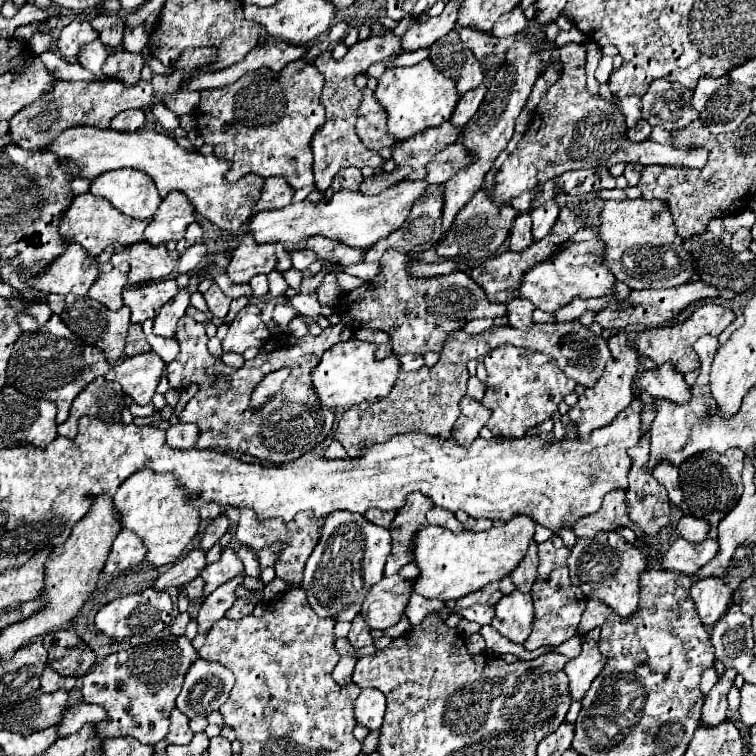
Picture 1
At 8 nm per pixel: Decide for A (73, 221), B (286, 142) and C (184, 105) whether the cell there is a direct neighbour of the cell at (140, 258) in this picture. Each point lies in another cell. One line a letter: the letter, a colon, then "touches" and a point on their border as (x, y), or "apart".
A: touches (133, 244)
B: apart
C: apart

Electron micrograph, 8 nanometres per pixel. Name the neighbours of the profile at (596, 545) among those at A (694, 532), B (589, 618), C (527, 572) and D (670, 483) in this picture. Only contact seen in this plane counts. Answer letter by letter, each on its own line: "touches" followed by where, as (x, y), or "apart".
A: apart
B: touches (602, 601)
C: apart
D: apart

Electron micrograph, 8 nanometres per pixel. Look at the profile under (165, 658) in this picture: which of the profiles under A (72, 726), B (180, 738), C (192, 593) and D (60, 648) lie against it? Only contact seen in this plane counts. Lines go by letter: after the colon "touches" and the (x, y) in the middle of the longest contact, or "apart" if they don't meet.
A: touches (103, 708)
B: touches (169, 723)
C: apart
D: touches (90, 670)

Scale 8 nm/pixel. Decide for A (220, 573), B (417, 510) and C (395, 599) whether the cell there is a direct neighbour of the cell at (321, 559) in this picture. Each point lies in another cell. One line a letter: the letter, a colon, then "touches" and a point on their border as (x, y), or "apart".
A: apart
B: touches (390, 551)
C: touches (368, 594)

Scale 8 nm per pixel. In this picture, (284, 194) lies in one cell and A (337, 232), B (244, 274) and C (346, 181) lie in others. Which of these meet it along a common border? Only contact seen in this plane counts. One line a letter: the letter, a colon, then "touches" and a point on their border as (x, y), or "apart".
A: touches (272, 209)
B: apart
C: apart

